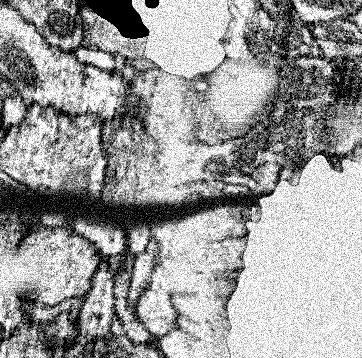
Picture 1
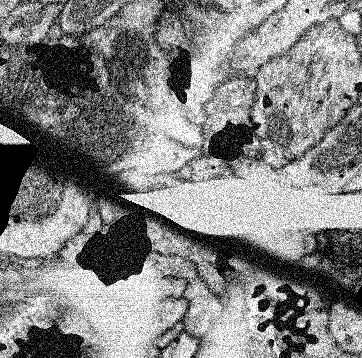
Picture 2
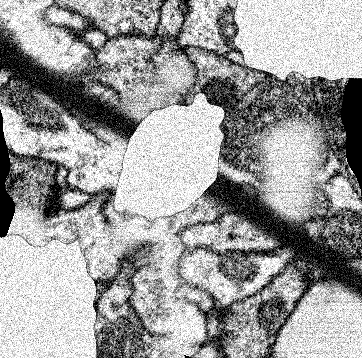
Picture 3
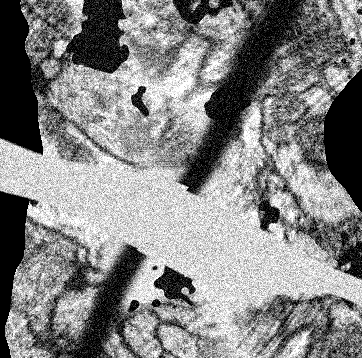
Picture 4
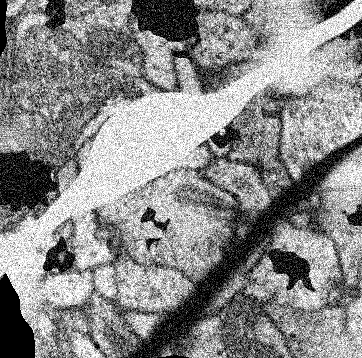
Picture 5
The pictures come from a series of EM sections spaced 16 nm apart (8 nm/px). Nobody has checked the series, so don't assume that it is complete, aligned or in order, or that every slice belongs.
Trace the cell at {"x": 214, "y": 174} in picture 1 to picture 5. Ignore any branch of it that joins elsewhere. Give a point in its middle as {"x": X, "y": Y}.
{"x": 58, "y": 101}

